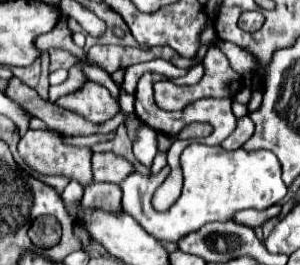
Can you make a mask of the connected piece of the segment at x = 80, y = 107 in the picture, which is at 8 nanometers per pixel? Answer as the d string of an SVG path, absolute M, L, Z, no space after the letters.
M88 82L82 90L58 98L56 102L58 106L66 106L66 110L74 110L84 118L90 118L90 122L106 122L120 110L110 92L96 82Z

